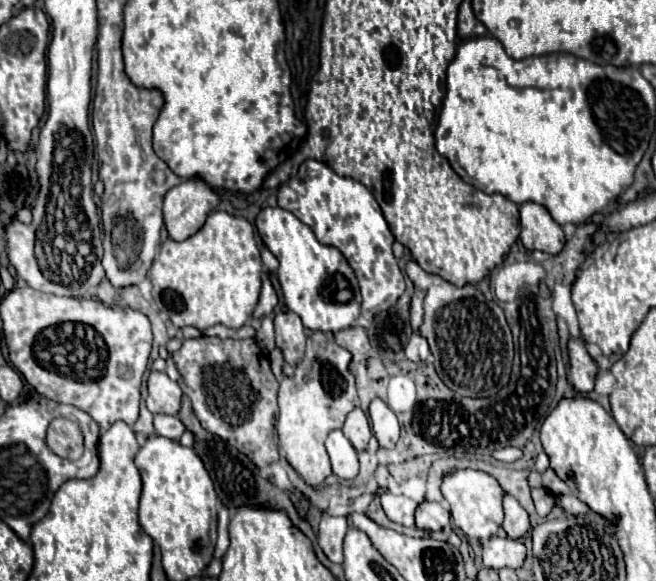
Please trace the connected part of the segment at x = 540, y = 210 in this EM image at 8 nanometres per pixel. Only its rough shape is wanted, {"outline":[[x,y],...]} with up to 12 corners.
{"outline":[[534,202],[520,208],[526,250],[550,256],[564,248],[562,226]]}

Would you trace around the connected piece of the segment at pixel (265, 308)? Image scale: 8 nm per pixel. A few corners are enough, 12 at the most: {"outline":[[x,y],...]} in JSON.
{"outline":[[270,280],[262,282],[254,318],[272,314],[278,304]]}

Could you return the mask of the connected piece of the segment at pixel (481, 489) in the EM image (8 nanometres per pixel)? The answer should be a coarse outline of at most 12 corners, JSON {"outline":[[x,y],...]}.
{"outline":[[458,470],[442,494],[454,524],[488,540],[502,526],[502,488],[486,472]]}

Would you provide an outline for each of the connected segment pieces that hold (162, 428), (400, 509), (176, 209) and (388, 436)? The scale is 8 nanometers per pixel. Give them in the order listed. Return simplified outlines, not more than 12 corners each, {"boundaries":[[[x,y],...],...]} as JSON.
{"boundaries":[[[154,416],[158,436],[178,440],[186,428],[178,416]],[[384,492],[382,508],[392,522],[414,526],[418,502]],[[184,180],[164,196],[168,238],[196,234],[220,194]],[[376,398],[370,404],[372,432],[392,450],[400,436],[396,414]]]}

